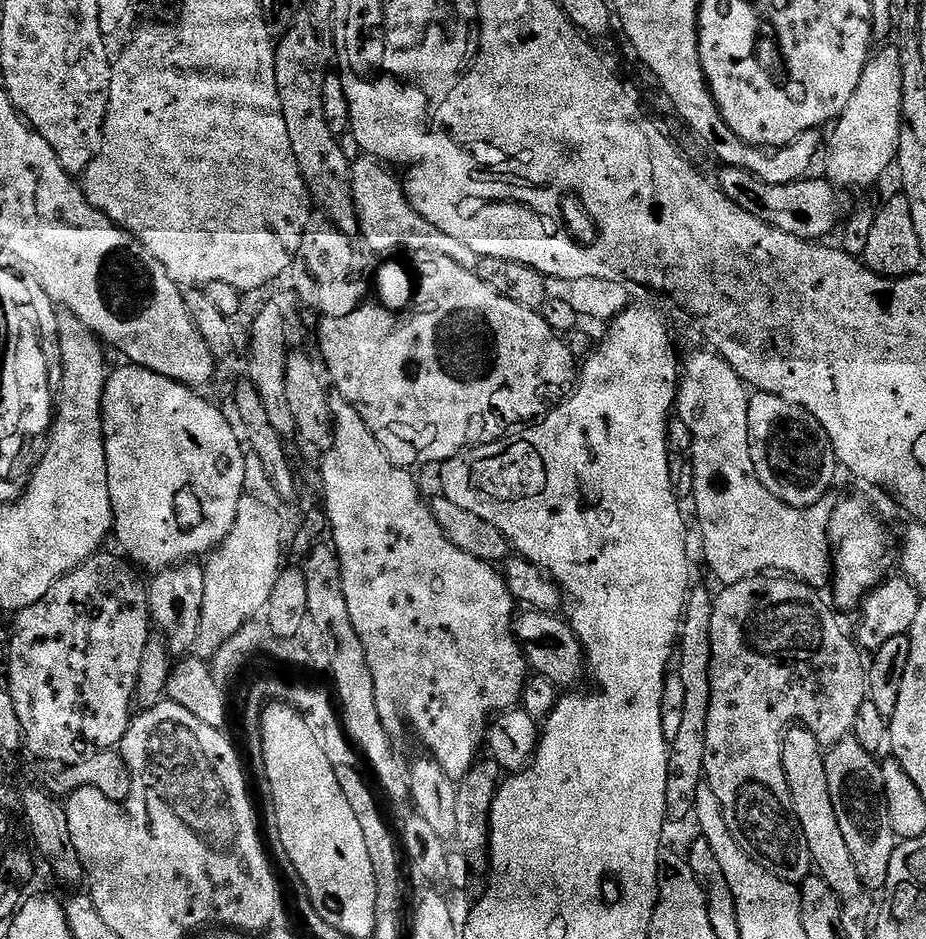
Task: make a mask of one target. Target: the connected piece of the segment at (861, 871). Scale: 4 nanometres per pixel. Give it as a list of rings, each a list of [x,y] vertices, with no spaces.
[[[855,738],[844,740],[835,745],[824,758],[826,766],[826,782],[830,782],[830,798],[834,802],[834,814],[838,818],[838,827],[842,830],[842,838],[846,838],[846,846],[850,850],[850,858],[854,858],[854,870],[858,870],[858,878],[862,878],[865,889],[869,893],[883,893],[888,887],[890,874],[890,858],[894,858],[894,850],[898,846],[894,826],[890,826],[890,810],[886,806],[886,786],[884,770],[877,757],[866,754]]]

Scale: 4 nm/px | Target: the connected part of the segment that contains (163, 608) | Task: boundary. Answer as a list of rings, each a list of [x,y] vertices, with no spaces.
[[[185,562],[162,572],[148,588],[148,610],[152,614],[152,623],[168,646],[173,657],[184,658],[188,652],[200,643],[202,626],[202,602],[206,594],[204,568],[196,562]]]

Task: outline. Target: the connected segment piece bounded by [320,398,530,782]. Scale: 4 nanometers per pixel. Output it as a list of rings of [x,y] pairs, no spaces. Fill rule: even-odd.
[[[336,398],[332,402],[332,421],[334,422],[334,438],[332,447],[323,453],[324,465],[320,468],[320,480],[324,483],[323,511],[328,515],[330,540],[340,560],[342,570],[342,590],[346,594],[346,607],[350,609],[350,622],[354,622],[354,630],[358,630],[358,639],[362,641],[362,650],[366,650],[366,662],[370,662],[370,674],[374,674],[374,694],[378,702],[378,714],[382,722],[388,727],[389,733],[397,734],[409,724],[416,731],[416,736],[428,747],[427,755],[436,761],[436,764],[446,770],[452,780],[463,781],[464,778],[476,767],[480,748],[485,747],[486,737],[493,720],[501,714],[513,711],[521,703],[525,684],[530,679],[528,660],[520,641],[516,638],[514,615],[512,611],[518,608],[513,600],[508,581],[493,565],[485,560],[474,558],[474,554],[466,554],[466,550],[458,550],[450,538],[442,530],[436,520],[435,511],[424,501],[416,480],[408,472],[403,472],[396,464],[388,461],[384,448],[380,445],[381,437],[362,422],[362,414],[350,402]]]

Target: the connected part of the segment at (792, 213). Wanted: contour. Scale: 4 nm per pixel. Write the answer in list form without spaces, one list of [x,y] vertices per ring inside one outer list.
[[[724,166],[719,170],[721,172],[718,187],[726,194],[726,198],[730,198],[730,202],[742,206],[746,214],[754,214],[754,218],[786,234],[794,234],[794,238],[799,240],[823,241],[828,238],[824,236],[830,235],[835,230],[836,223],[841,219],[840,224],[845,219],[844,200],[840,197],[843,195],[838,191],[836,185],[827,179],[805,178],[789,184],[767,184],[762,182],[762,178],[741,168]]]

